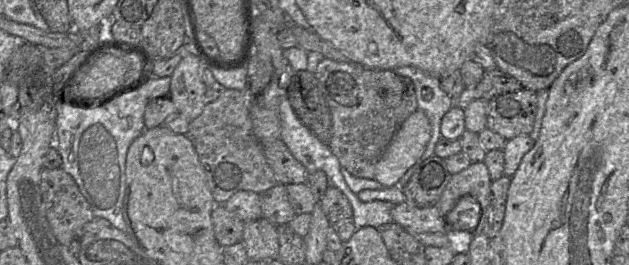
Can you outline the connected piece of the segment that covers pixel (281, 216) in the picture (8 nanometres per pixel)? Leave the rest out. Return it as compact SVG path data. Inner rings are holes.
M277 184L260 195L262 218L274 225L288 225L294 218L291 205L288 200L286 186Z

